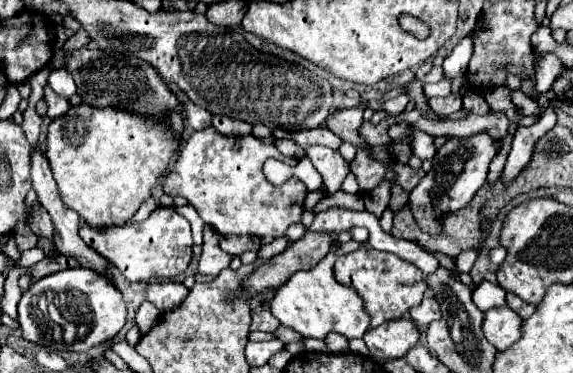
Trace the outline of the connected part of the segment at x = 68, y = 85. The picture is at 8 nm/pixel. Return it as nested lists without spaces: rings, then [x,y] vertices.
[[[56,69],[50,73],[48,77],[48,85],[60,95],[60,97],[72,97],[76,93],[76,85],[74,85],[74,79],[70,77],[70,73],[66,73],[66,69]]]

